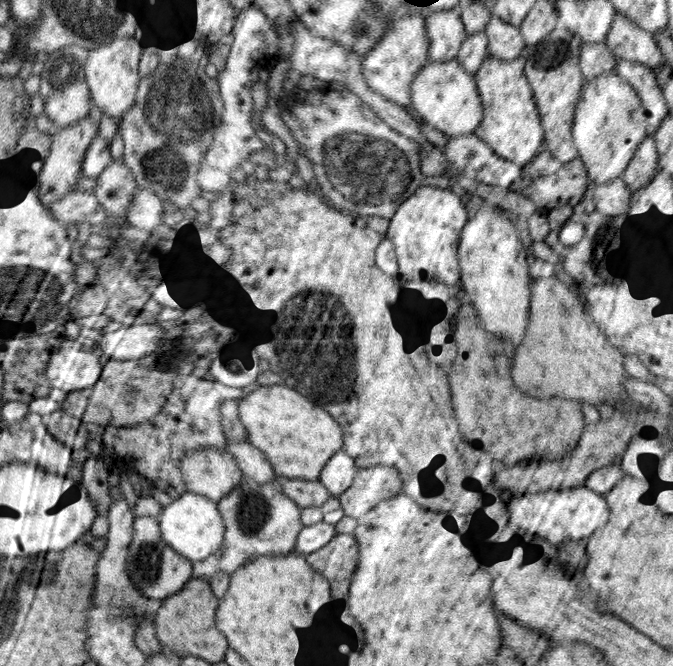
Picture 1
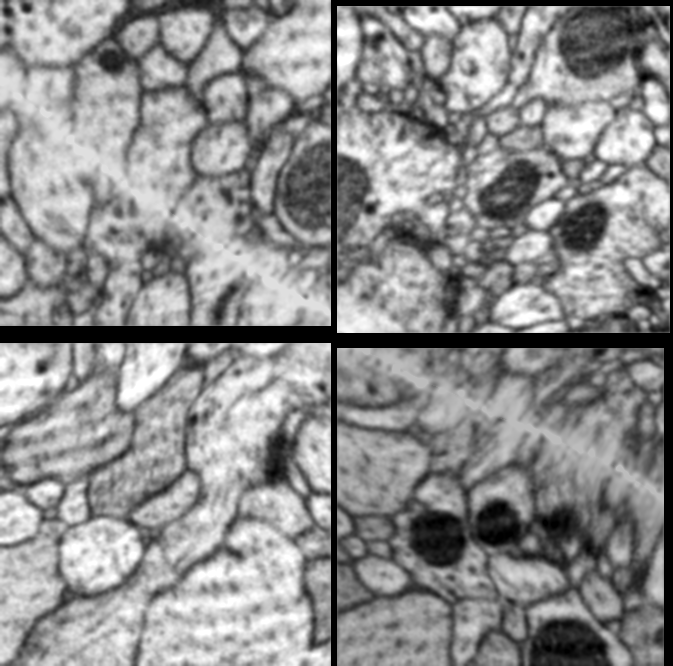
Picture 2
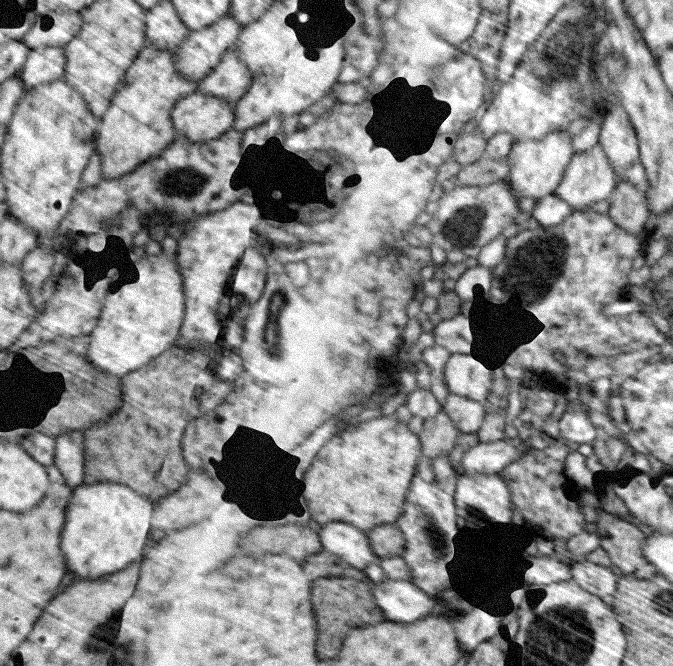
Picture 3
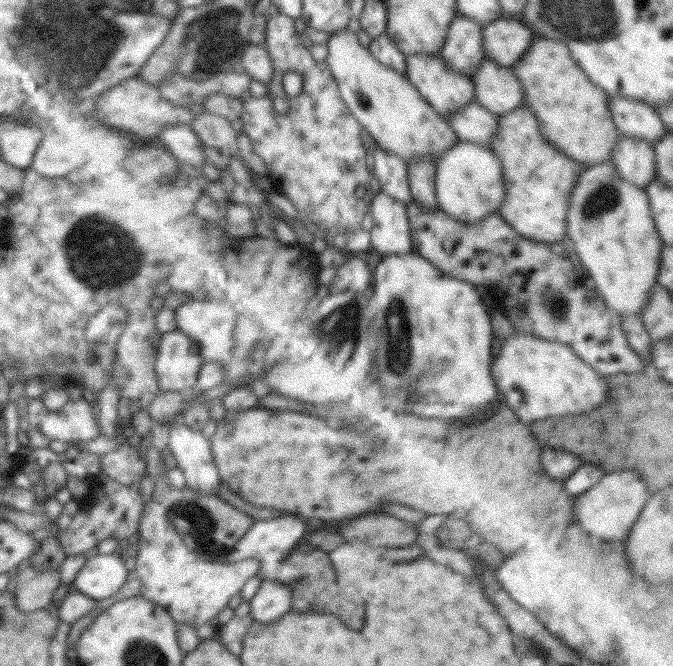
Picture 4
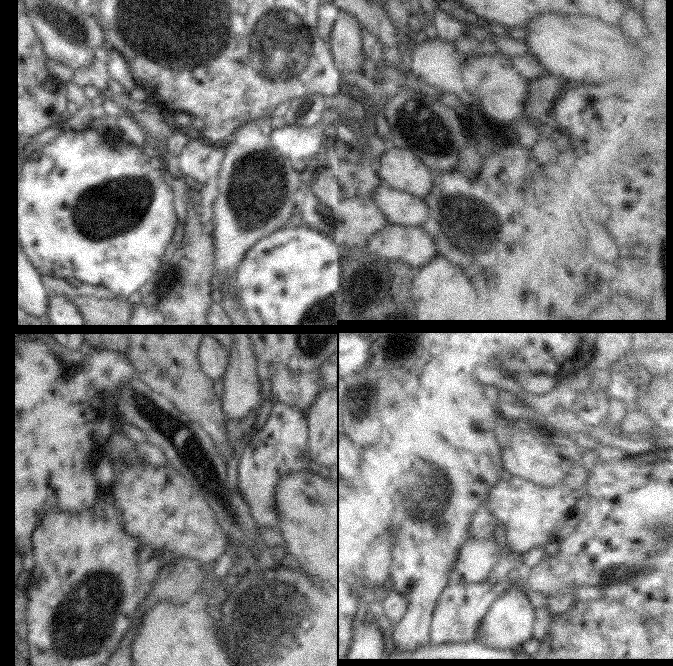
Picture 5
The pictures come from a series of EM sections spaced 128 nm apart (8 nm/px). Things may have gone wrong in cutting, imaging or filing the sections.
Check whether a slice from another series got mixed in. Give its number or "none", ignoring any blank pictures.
5

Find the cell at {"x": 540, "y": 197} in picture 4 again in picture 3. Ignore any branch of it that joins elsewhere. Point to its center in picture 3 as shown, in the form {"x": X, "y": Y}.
{"x": 138, "y": 125}

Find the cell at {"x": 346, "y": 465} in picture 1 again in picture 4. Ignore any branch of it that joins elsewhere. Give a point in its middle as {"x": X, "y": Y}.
{"x": 268, "y": 542}

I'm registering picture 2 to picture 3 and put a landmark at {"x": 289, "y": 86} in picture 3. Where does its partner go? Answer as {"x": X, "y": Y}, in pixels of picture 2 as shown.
{"x": 298, "y": 80}

